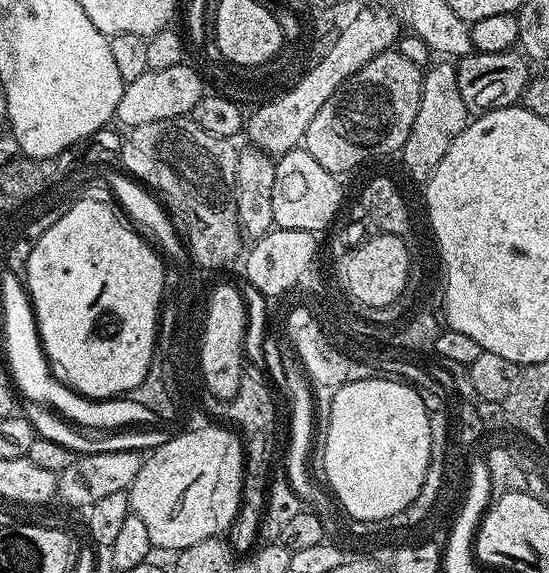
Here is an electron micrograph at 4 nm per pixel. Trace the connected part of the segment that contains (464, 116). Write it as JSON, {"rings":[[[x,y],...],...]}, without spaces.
{"rings":[[[452,62],[442,63],[446,64],[433,63],[423,73],[422,94],[418,102],[418,114],[414,117],[414,126],[410,126],[410,134],[406,138],[402,149],[404,168],[418,182],[428,181],[432,177],[434,170],[438,166],[438,162],[442,162],[442,158],[446,158],[446,150],[450,150],[450,142],[454,142],[454,138],[458,138],[458,134],[462,134],[462,130],[466,130],[466,126],[470,123],[468,107],[462,102],[462,94],[458,91],[456,64]]]}

